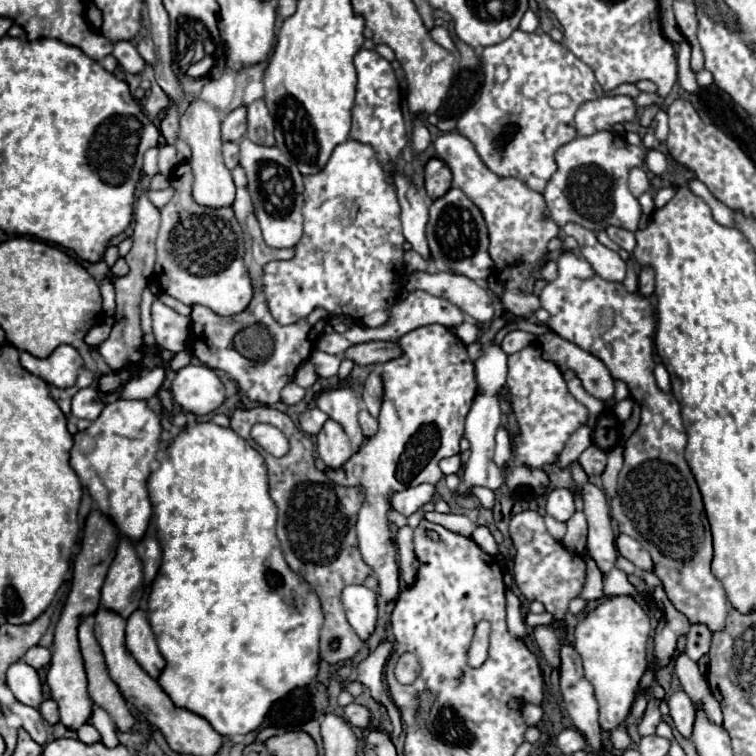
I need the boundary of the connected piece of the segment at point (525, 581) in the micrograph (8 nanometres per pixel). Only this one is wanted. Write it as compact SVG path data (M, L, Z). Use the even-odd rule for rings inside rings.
M523 511L511 519L509 533L515 547L513 559L513 577L527 601L541 601L545 611L553 615L555 621L563 621L569 611L569 601L575 599L587 579L585 559L577 553L571 553L557 539L553 539L543 523L543 517L537 511Z

